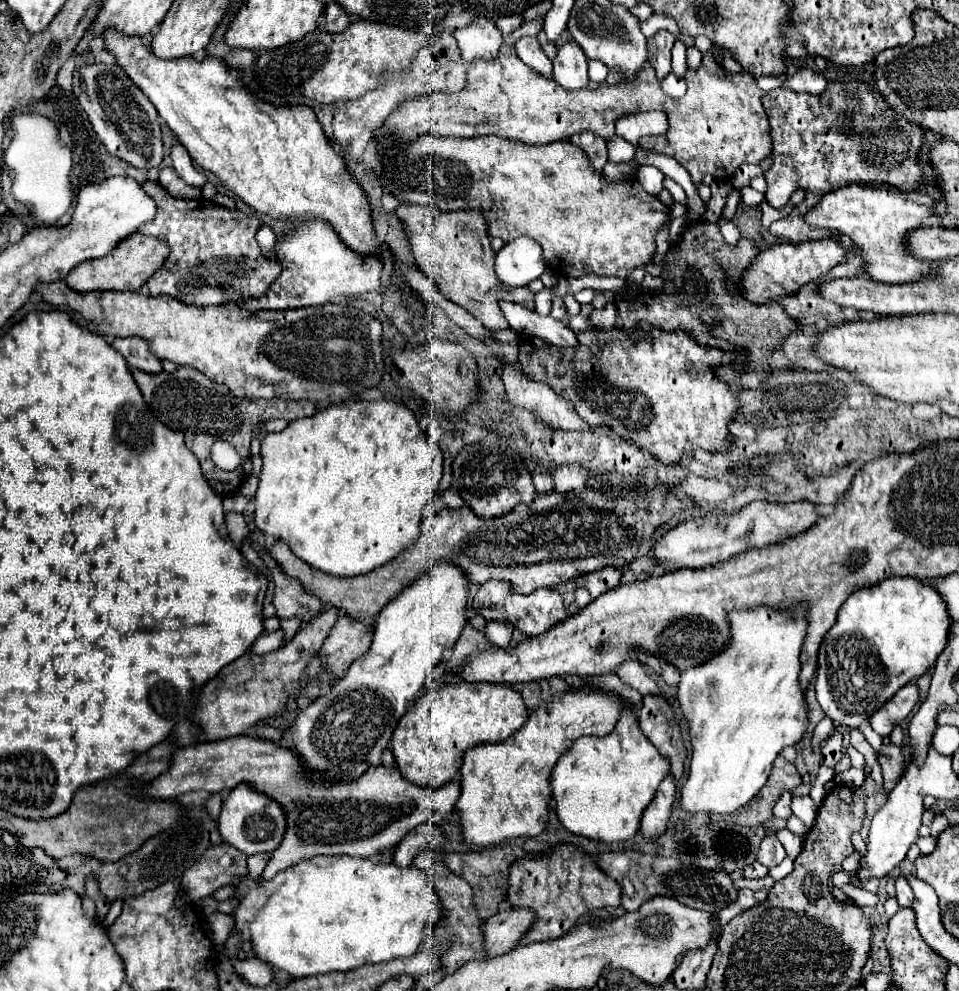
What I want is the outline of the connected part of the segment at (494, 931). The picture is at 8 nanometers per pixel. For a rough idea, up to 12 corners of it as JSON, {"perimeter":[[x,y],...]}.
{"perimeter":[[504,910],[482,922],[484,952],[516,948],[534,914]]}

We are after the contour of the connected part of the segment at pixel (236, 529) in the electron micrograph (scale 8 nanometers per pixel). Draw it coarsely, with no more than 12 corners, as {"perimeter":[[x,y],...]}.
{"perimeter":[[228,512],[230,538],[236,546],[248,534],[248,524],[242,514]]}

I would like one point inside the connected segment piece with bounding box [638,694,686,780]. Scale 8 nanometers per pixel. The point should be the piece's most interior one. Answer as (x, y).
(656, 716)

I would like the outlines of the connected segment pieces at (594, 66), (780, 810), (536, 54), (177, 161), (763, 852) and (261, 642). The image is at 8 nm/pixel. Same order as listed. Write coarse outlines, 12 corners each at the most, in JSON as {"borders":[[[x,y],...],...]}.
{"borders":[[[588,60],[588,74],[592,82],[604,82],[609,68]],[[784,792],[774,806],[776,818],[790,818],[792,792]],[[520,38],[516,54],[534,72],[552,78],[552,62],[536,38]],[[182,144],[172,146],[172,164],[186,184],[202,188],[208,182],[192,166]],[[776,834],[766,836],[756,860],[766,868],[778,866],[786,850]],[[264,632],[250,652],[266,654],[284,644],[284,632]]]}

